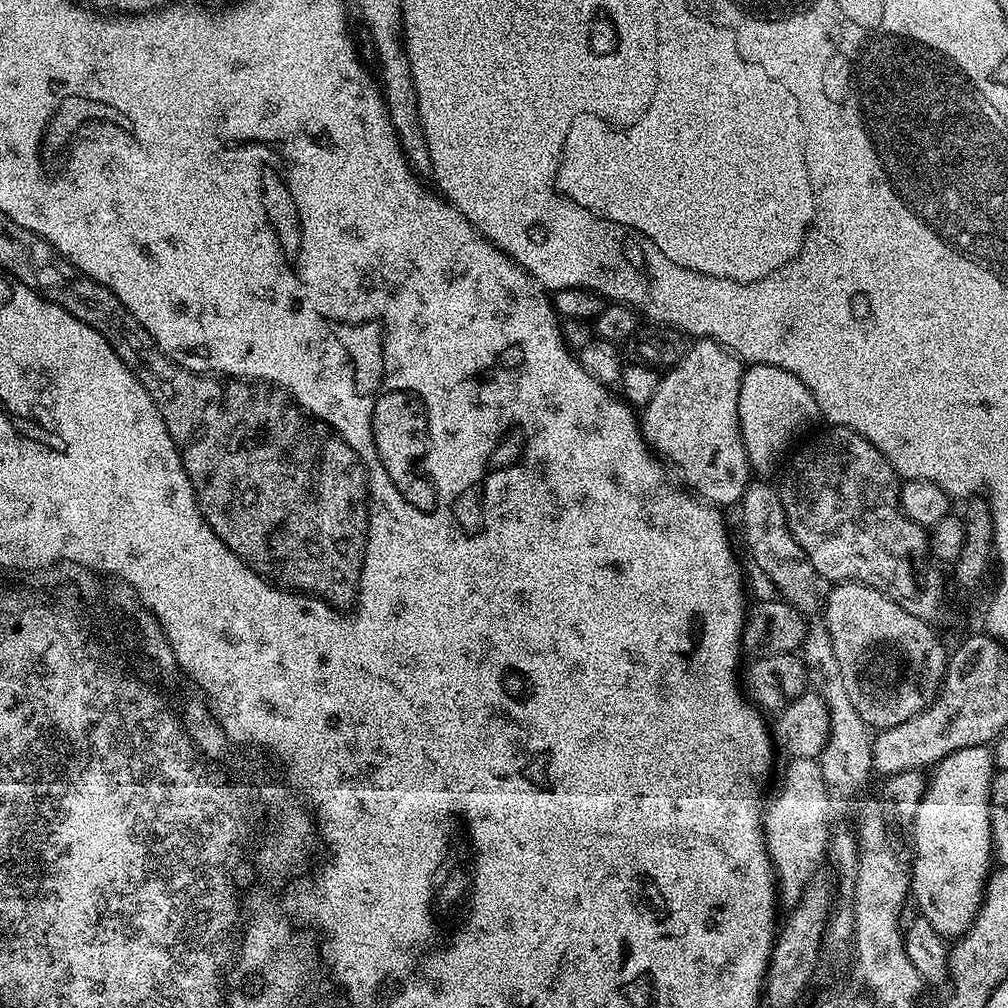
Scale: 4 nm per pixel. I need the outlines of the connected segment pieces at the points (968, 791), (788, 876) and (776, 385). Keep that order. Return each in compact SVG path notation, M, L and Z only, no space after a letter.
M966 746L966 750L954 750L954 754L950 754L946 758L942 758L940 763L935 765L931 769L930 779L927 781L924 789L924 797L922 802L916 808L915 816L911 817L910 824L912 824L912 864L910 863L910 896L920 909L918 909L919 915L926 918L926 922L930 922L930 926L934 926L934 930L938 930L938 934L945 938L959 938L964 935L967 928L974 922L976 912L980 909L980 903L984 897L984 885L988 883L988 877L994 868L994 853L992 850L992 827L990 826L990 794L992 793L992 778L994 775L994 752L991 747L988 746Z
M795 758L789 759L787 761L789 764L784 768L784 777L780 780L780 785L776 788L776 793L769 795L766 800L766 807L762 813L762 823L764 826L764 841L768 847L768 857L772 860L772 870L776 874L776 879L778 881L778 896L781 901L784 900L788 903L788 906L795 906L798 901L800 901L800 895L806 890L806 886L812 879L817 875L816 872L820 868L820 863L825 863L826 853L828 850L828 845L830 843L830 827L828 828L828 823L832 820L832 804L834 808L833 797L828 795L826 790L826 781L822 779L822 770L820 769L819 759L815 760L797 760Z
M769 364L745 367L738 410L742 442L746 446L748 462L753 473L774 471L779 466L780 459L784 455L785 459L793 451L794 445L801 439L799 436L815 420L821 419L818 402L814 402L814 394L806 390L804 383L794 378L794 374Z

